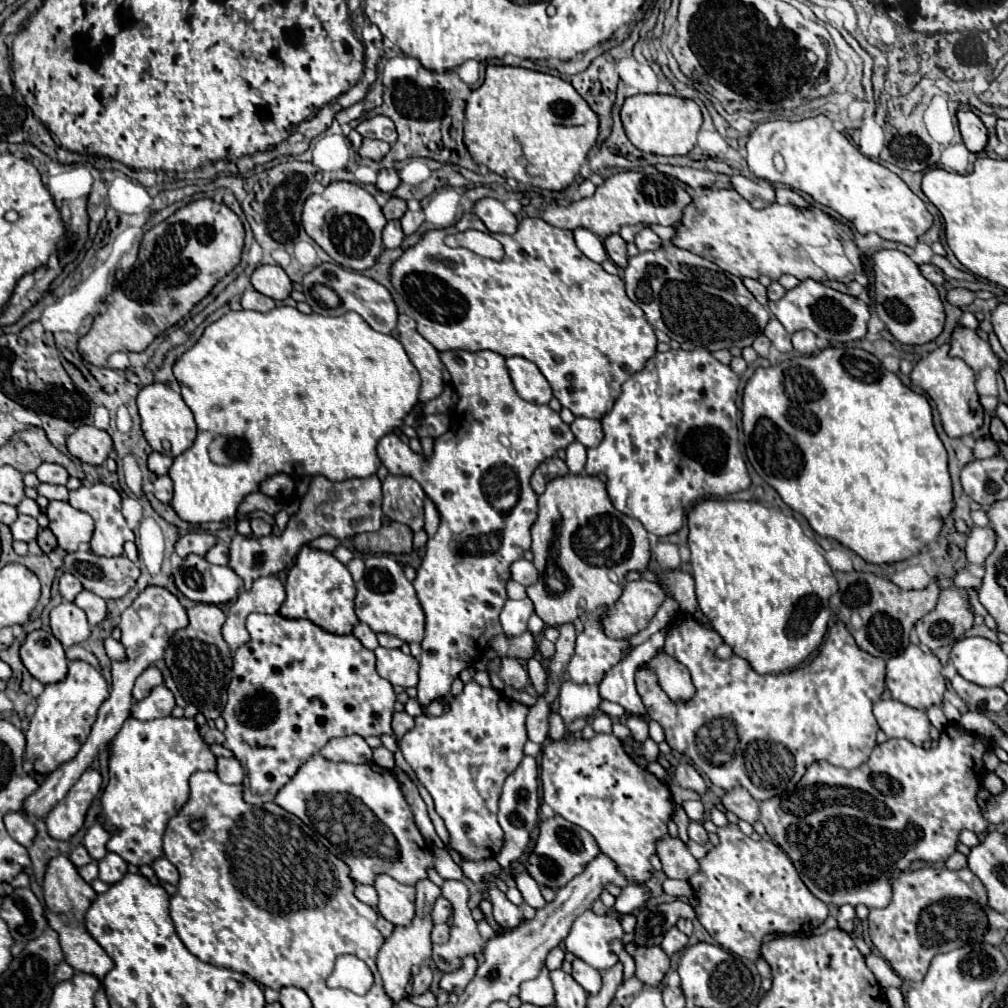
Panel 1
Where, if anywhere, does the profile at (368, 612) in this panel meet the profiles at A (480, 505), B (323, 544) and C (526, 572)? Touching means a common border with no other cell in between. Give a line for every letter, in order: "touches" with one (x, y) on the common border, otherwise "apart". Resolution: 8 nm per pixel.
A: touches (422, 608)
B: apart
C: apart

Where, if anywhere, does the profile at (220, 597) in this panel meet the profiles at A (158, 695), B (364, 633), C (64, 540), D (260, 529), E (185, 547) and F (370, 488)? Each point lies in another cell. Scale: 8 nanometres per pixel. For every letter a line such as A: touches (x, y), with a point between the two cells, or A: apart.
A: apart
B: apart
C: apart
D: apart
E: touches (196, 554)
F: touches (237, 575)

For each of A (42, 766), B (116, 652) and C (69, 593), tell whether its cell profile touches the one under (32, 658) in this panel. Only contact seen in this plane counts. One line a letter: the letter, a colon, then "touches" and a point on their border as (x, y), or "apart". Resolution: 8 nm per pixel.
A: touches (63, 678)
B: apart
C: apart

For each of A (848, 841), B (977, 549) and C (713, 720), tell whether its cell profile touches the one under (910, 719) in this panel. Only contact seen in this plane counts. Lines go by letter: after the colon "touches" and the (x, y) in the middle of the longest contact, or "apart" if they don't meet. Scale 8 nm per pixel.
A: touches (906, 739)
B: apart
C: touches (873, 712)

